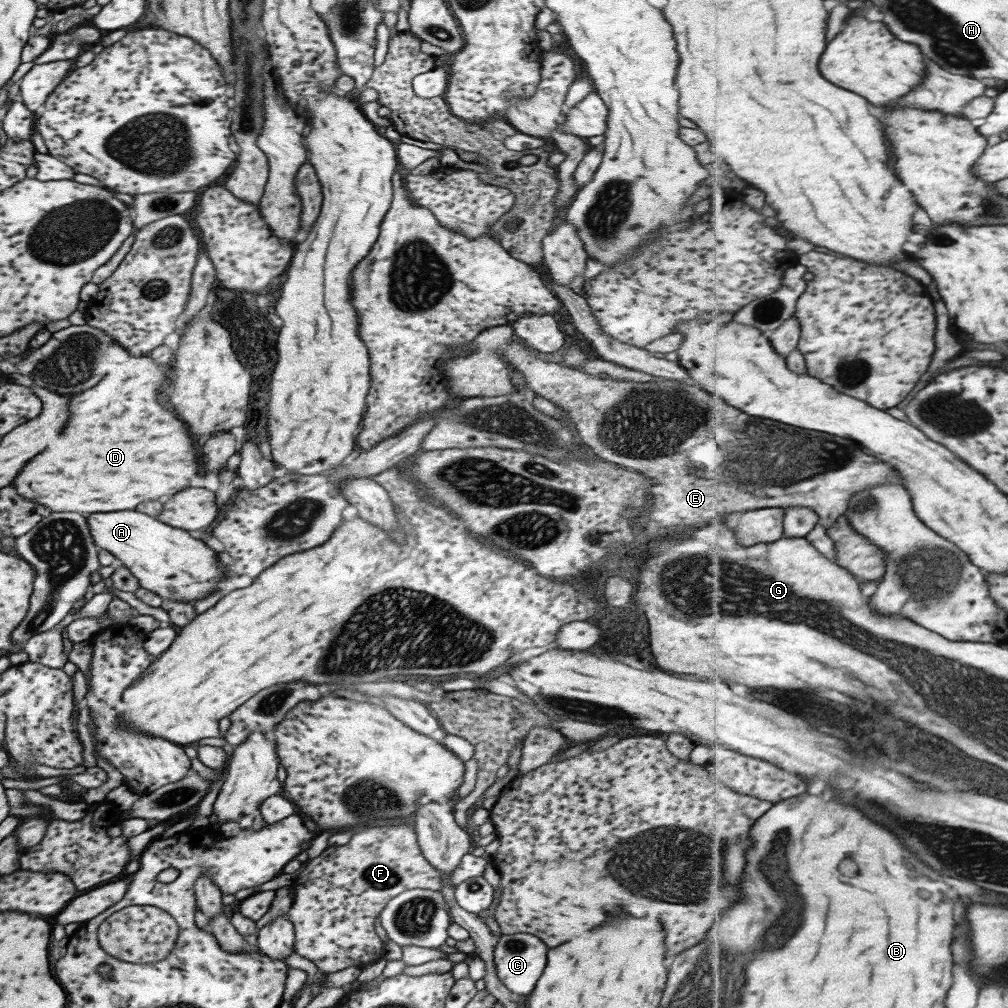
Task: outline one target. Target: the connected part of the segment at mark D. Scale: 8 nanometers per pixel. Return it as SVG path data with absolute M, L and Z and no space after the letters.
M128 356L123 363L112 367L95 386L69 395L69 416L61 434L53 444L39 452L39 456L29 460L9 485L21 498L41 504L51 513L76 512L82 515L131 510L145 500L165 502L177 490L186 487L203 487L215 492L219 488L217 474L207 474L202 470L203 465L197 464L197 452L179 416L161 408L159 400L155 399L155 393L165 379L161 366L153 363L149 356Z

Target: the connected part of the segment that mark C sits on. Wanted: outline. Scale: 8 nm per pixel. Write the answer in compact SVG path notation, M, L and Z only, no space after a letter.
M532 934L501 935L493 950L495 973L511 994L527 996L545 966L545 944Z

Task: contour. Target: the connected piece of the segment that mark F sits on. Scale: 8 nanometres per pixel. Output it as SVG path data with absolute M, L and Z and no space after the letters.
M412 824L369 827L353 834L347 844L325 848L307 862L304 870L293 880L292 904L285 913L293 925L293 951L311 961L320 972L337 972L355 966L362 968L384 956L384 946L373 929L373 922L388 900L405 890L422 888L437 891L441 888L442 872L425 860L416 844Z

